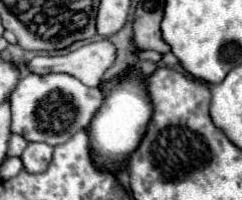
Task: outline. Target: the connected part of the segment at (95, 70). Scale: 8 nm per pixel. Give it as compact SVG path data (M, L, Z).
M92 41L62 57L34 57L26 67L32 73L68 73L88 87L98 87L104 71L114 63L114 45L110 41Z

